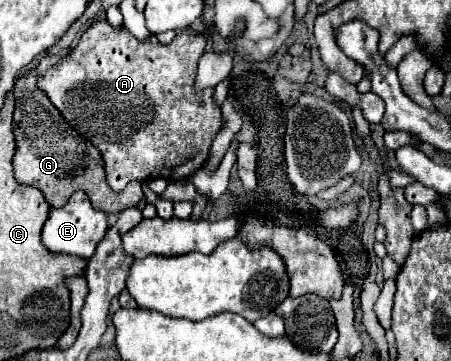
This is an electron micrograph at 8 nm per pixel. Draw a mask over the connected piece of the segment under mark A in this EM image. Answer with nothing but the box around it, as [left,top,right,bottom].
[38,22,222,192]

